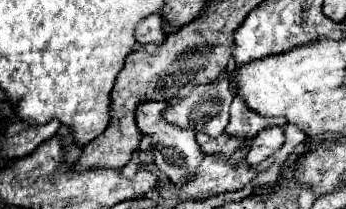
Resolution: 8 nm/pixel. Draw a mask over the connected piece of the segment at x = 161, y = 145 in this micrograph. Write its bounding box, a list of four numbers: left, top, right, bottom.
[137,101,205,185]

